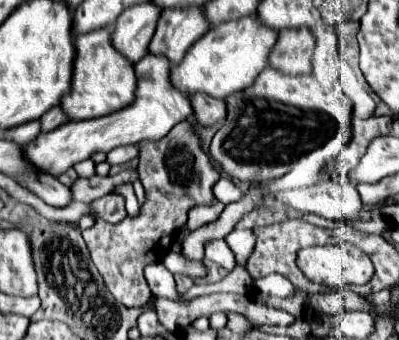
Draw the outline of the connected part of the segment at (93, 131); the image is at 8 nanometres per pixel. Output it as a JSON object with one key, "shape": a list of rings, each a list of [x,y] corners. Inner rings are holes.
{"shape":[[[146,55],[136,65],[136,77],[138,77],[138,91],[132,105],[104,115],[96,119],[86,121],[72,121],[52,133],[40,133],[36,141],[24,145],[24,153],[36,167],[42,171],[48,171],[48,175],[58,177],[62,171],[70,169],[74,163],[88,159],[96,151],[112,151],[120,145],[136,145],[140,141],[158,141],[170,133],[174,125],[194,115],[190,95],[176,89],[170,81],[172,63],[164,55]]]}

